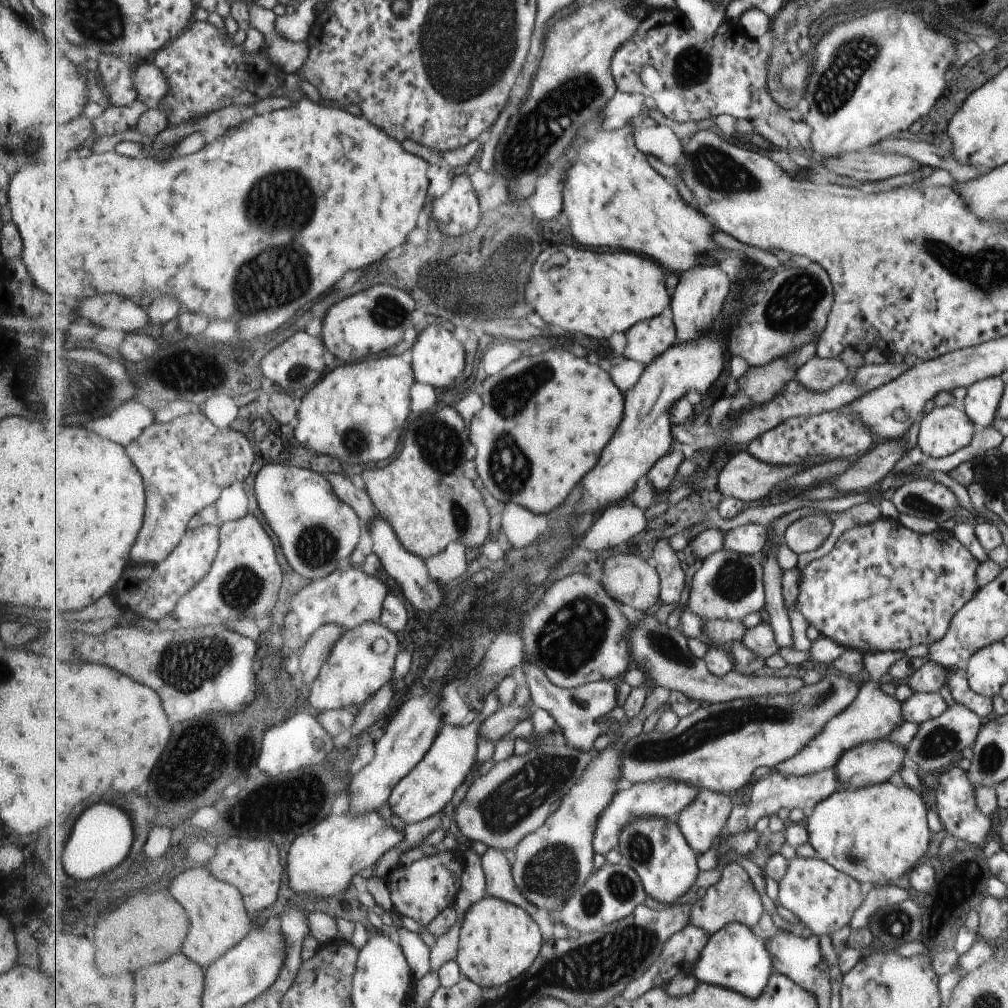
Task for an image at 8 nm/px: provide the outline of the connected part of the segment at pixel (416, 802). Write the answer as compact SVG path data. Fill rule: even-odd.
M496 687L489 690L489 694L485 698L485 710L483 710L485 714L481 718L474 718L465 727L447 725L435 737L423 760L393 790L392 796L388 800L388 806L393 816L400 817L407 824L415 824L415 822L435 816L437 812L441 812L449 802L454 800L457 790L461 788L469 770L473 768L473 762L478 758L480 724L489 715L505 706L498 701L495 690Z

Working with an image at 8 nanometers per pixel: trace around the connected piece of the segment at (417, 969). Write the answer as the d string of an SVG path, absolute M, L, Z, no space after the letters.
M403 927L398 928L397 932L399 943L409 961L409 966L412 967L412 973L417 982L427 972L429 958L431 958L428 944L424 942L419 933L411 932Z

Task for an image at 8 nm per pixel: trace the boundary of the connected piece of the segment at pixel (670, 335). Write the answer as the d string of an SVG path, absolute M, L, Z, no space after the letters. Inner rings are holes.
M657 316L647 322L639 322L627 332L627 345L623 354L632 361L651 364L657 356L667 352L677 342L676 324L673 318Z

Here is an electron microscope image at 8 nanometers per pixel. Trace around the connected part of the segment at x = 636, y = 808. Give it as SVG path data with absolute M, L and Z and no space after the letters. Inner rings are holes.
M662 778L656 781L625 785L617 792L612 805L600 816L598 829L593 836L593 850L604 856L620 844L620 834L625 825L635 817L665 817L677 823L681 813L691 806L701 794L691 783Z

